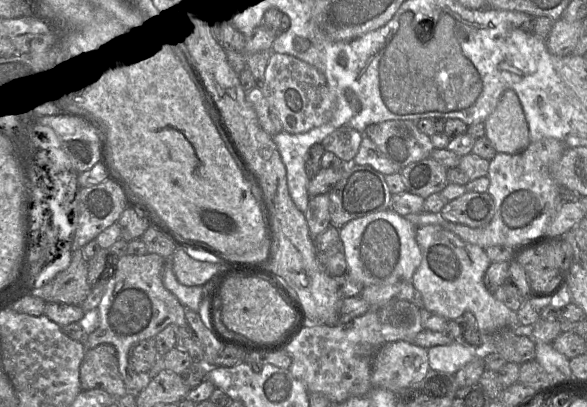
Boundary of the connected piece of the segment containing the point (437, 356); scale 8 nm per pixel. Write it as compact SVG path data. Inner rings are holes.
M461 342L433 346L427 351L430 369L450 375L454 375L463 366L475 359L472 348Z

